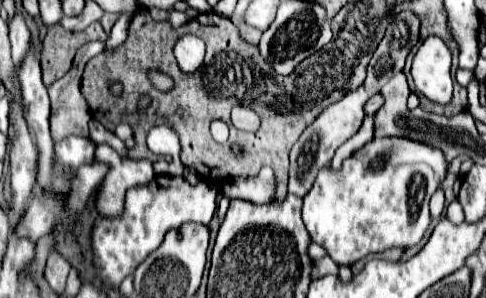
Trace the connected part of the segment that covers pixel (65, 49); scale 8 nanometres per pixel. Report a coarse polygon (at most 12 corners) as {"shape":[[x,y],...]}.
{"shape":[[93,23],[81,33],[49,27],[43,39],[43,83],[61,79],[81,45],[105,41]]}

